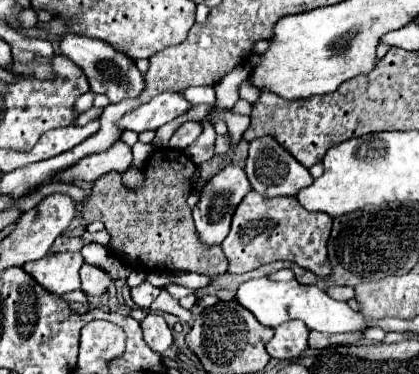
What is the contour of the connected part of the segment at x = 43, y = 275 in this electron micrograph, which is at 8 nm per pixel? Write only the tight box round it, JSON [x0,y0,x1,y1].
[23,253,83,295]

